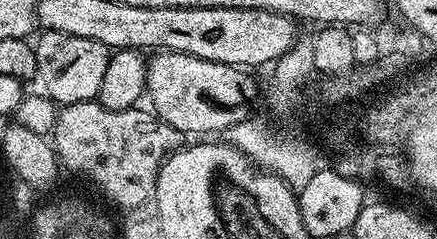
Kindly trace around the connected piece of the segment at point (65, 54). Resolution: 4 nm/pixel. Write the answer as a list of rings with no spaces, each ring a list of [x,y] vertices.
[[[52,31],[40,32],[38,37],[39,42],[36,40],[33,48],[37,59],[37,77],[43,80],[42,92],[60,106],[96,100],[101,79],[105,79],[105,67],[111,58],[108,47],[93,39]]]

